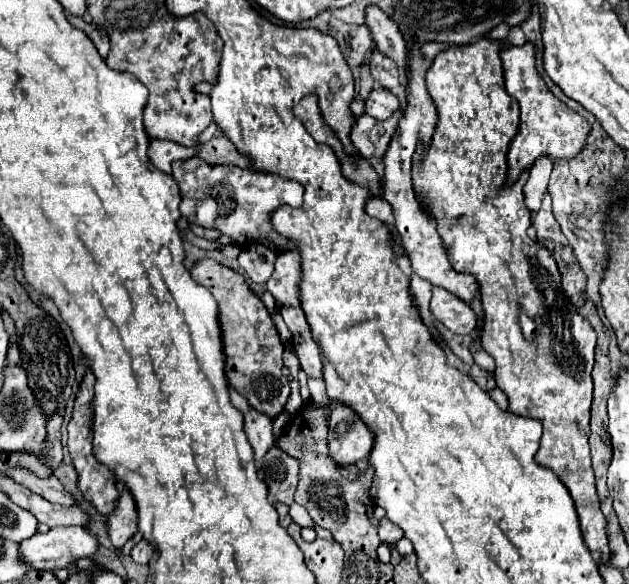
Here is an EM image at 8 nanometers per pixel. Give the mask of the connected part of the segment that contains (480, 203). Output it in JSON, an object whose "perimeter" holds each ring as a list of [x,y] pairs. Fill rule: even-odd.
{"perimeter":[[[481,37],[477,43],[471,43],[471,45],[461,45],[461,47],[449,47],[447,51],[441,51],[429,71],[427,71],[427,91],[437,107],[437,123],[435,123],[435,133],[431,137],[431,143],[429,145],[417,145],[417,151],[415,151],[415,159],[413,159],[413,187],[415,187],[415,193],[417,193],[417,199],[419,203],[425,207],[425,213],[429,215],[429,219],[437,225],[437,233],[439,237],[443,239],[445,247],[447,247],[447,255],[451,257],[451,265],[457,273],[469,273],[473,275],[479,285],[481,285],[481,303],[483,303],[483,311],[485,311],[485,327],[483,327],[483,349],[495,359],[495,379],[497,379],[497,387],[503,389],[509,397],[509,409],[515,411],[517,415],[523,415],[523,417],[539,417],[541,423],[543,423],[543,439],[541,439],[541,447],[539,447],[539,453],[537,453],[537,461],[539,465],[551,469],[559,479],[561,483],[569,489],[573,501],[575,501],[575,507],[577,507],[577,515],[579,515],[579,521],[581,521],[581,531],[583,531],[583,539],[589,547],[591,553],[599,553],[601,555],[601,565],[607,565],[609,557],[611,557],[611,549],[609,549],[609,539],[607,539],[607,519],[605,515],[601,513],[599,509],[599,499],[597,499],[597,489],[595,489],[595,477],[593,477],[593,467],[591,467],[591,455],[589,455],[589,409],[591,409],[591,391],[593,391],[593,383],[591,383],[591,369],[593,369],[593,361],[595,361],[595,345],[597,345],[597,335],[593,331],[593,327],[589,325],[587,319],[583,319],[575,307],[571,305],[571,301],[565,297],[563,289],[561,289],[561,275],[557,271],[557,263],[551,255],[551,251],[541,251],[541,249],[533,249],[533,241],[531,237],[527,235],[527,229],[529,229],[529,209],[525,209],[523,205],[523,187],[529,178],[529,171],[524,171],[519,179],[513,183],[513,185],[503,185],[503,179],[507,179],[508,164],[507,154],[509,150],[509,143],[511,139],[515,137],[515,131],[518,131],[519,126],[519,104],[515,98],[512,98],[505,90],[503,67],[501,67],[501,51],[503,51],[505,43],[499,43],[499,41],[493,41],[493,39],[487,39],[487,37]],[[523,303],[523,309],[535,317],[543,317],[543,331],[539,333],[539,339],[535,343],[527,343],[521,335],[521,329],[518,324],[518,331],[511,329],[511,323],[513,319],[503,319],[503,315],[511,315],[511,307],[517,309],[517,305]],[[563,367],[567,367],[567,371],[579,371],[577,375],[569,375],[563,371]]]}

